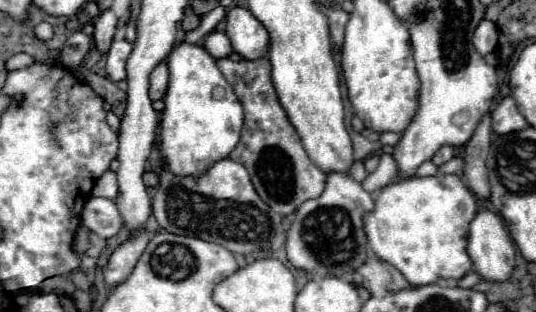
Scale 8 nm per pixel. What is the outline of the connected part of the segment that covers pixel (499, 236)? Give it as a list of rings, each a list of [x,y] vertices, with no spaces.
[[[481,209],[469,227],[467,253],[475,273],[485,281],[503,283],[513,275],[515,247],[499,215]]]

